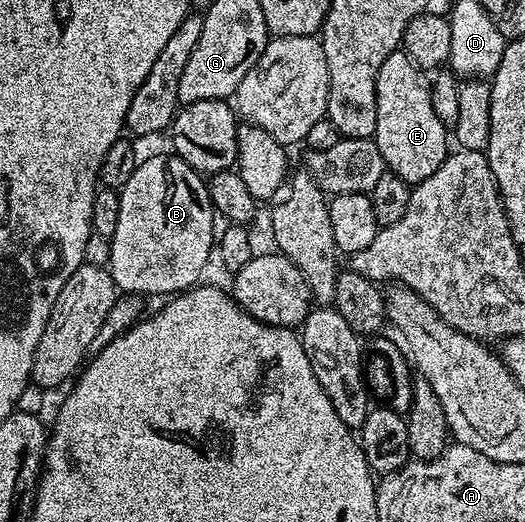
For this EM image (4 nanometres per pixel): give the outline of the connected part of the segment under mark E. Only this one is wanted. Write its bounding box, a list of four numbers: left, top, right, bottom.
[372,50,451,186]

